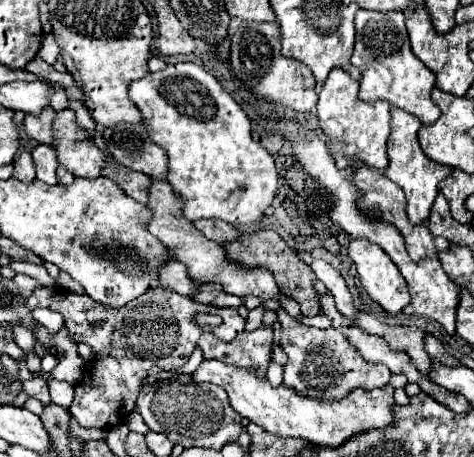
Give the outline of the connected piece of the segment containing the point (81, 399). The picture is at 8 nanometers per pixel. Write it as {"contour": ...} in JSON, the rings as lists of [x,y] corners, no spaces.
{"contour":[[[53,286],[53,288],[37,288],[33,292],[31,298],[27,298],[27,306],[29,308],[49,308],[49,310],[55,310],[55,312],[61,312],[63,318],[65,318],[65,326],[71,334],[71,338],[75,342],[85,342],[89,344],[95,352],[97,352],[97,358],[91,362],[91,370],[87,370],[83,374],[83,380],[77,384],[75,388],[75,400],[73,400],[73,406],[69,408],[69,414],[73,420],[77,420],[77,424],[81,428],[101,428],[101,430],[109,430],[109,428],[115,428],[119,424],[123,424],[123,420],[127,418],[129,412],[133,412],[133,406],[135,406],[135,400],[137,400],[137,394],[143,386],[143,380],[147,378],[147,370],[153,368],[157,362],[171,362],[171,370],[173,368],[179,368],[183,366],[193,348],[197,346],[197,340],[201,336],[201,330],[199,326],[193,322],[193,314],[195,312],[211,312],[211,314],[219,314],[223,318],[223,322],[219,326],[213,328],[213,334],[217,338],[223,338],[225,342],[231,342],[243,328],[245,328],[245,320],[237,314],[235,308],[223,308],[223,310],[215,310],[215,308],[209,308],[189,296],[181,296],[169,288],[163,288],[163,286],[157,286],[157,288],[151,288],[149,292],[145,292],[141,298],[135,298],[131,302],[127,302],[123,308],[105,308],[101,306],[99,302],[93,302],[93,298],[89,298],[87,294],[75,294],[75,292],[69,292],[61,286]]]}

